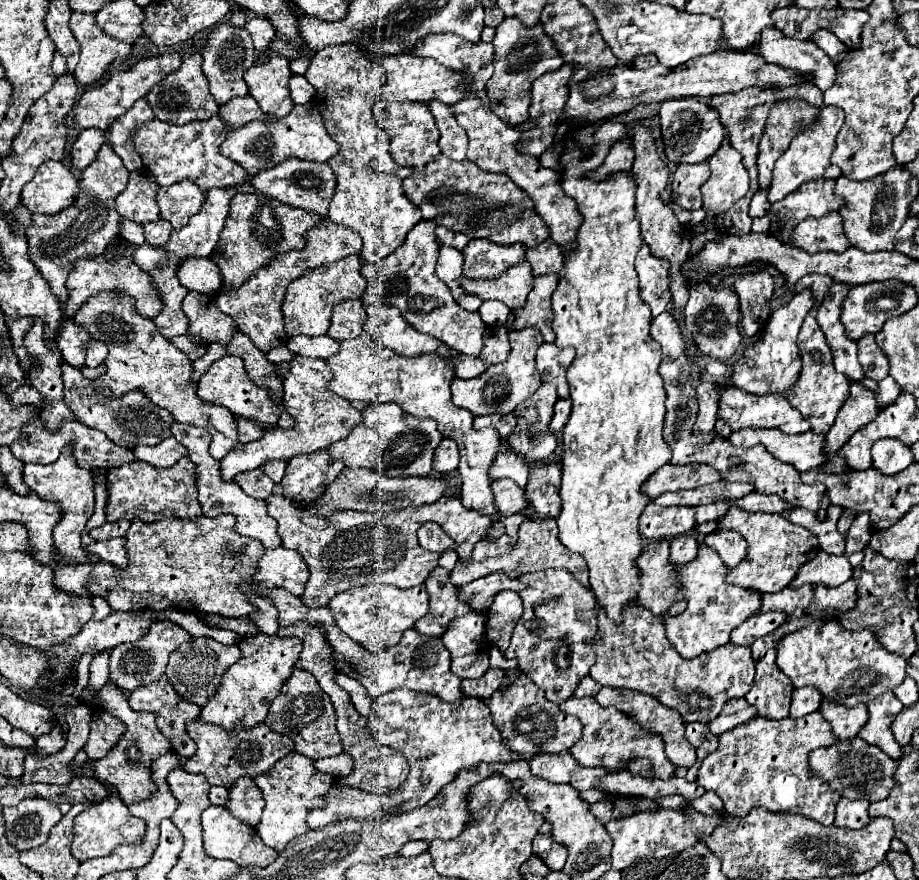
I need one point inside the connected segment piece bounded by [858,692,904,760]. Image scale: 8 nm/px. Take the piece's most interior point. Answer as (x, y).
(883, 710)

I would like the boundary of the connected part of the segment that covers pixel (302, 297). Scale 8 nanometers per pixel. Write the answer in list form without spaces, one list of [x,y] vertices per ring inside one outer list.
[[[346,256],[334,264],[312,268],[304,272],[300,278],[292,280],[286,288],[286,296],[282,302],[286,334],[288,336],[326,334],[330,326],[332,308],[342,300],[360,300],[364,294],[366,280],[360,276],[360,264],[362,264],[360,256]]]

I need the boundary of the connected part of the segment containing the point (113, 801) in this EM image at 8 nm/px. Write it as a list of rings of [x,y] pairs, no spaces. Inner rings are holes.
[[[110,792],[100,804],[90,806],[88,810],[84,810],[82,814],[76,816],[72,856],[78,858],[80,862],[84,862],[88,858],[108,856],[112,852],[112,848],[116,848],[120,844],[138,844],[140,838],[144,836],[144,830],[146,830],[144,820],[132,816],[128,812],[128,806],[120,800],[120,796],[116,796],[116,792]]]

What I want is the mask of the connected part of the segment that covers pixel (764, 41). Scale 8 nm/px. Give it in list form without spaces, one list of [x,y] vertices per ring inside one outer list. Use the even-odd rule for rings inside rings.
[[[774,26],[764,28],[758,50],[766,62],[778,64],[782,68],[798,70],[802,74],[812,74],[814,84],[822,92],[828,86],[832,86],[836,78],[836,66],[822,48],[818,48],[814,42],[786,38]]]

